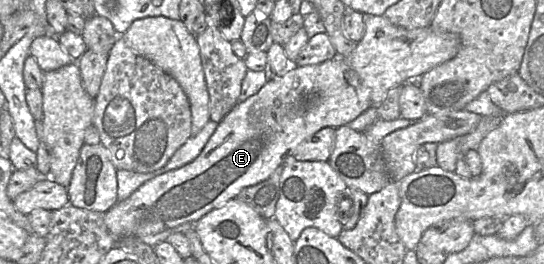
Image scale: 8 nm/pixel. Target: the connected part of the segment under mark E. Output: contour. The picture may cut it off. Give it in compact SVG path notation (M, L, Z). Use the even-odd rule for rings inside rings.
M336 55L317 65L291 65L282 77L268 81L257 94L238 103L219 123L196 159L147 181L127 199L118 201L105 212L104 222L114 238L114 246L122 237L144 237L183 224L195 224L210 211L235 199L242 189L267 180L287 158L294 157L296 149L302 143L318 131L326 127L337 129L345 126L372 105L370 90L346 58Z

